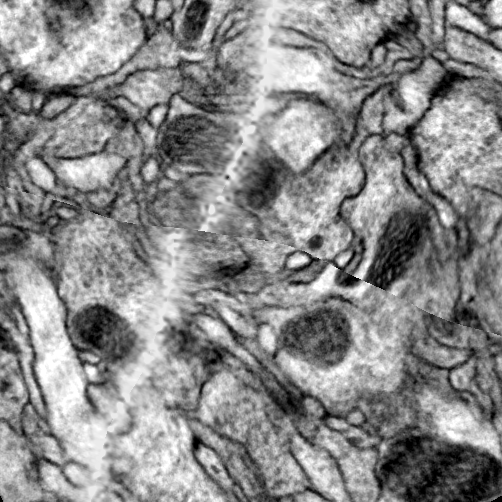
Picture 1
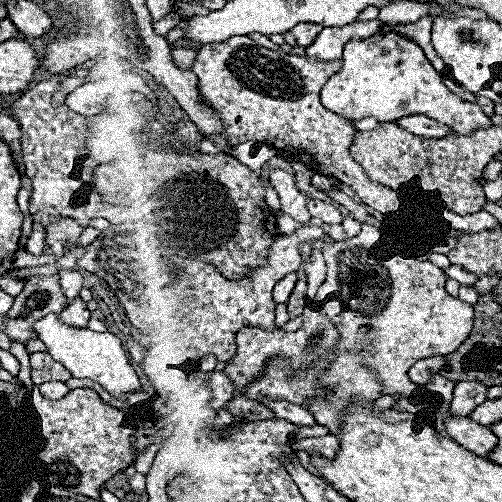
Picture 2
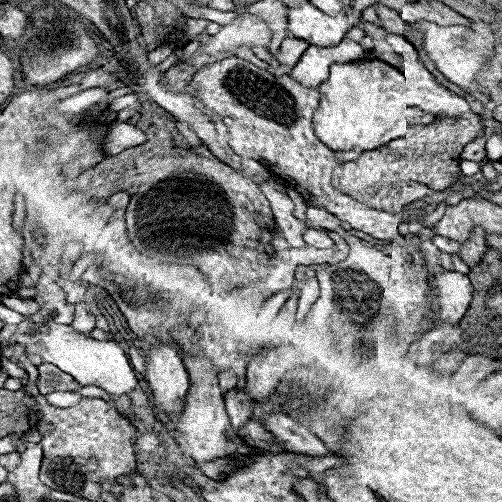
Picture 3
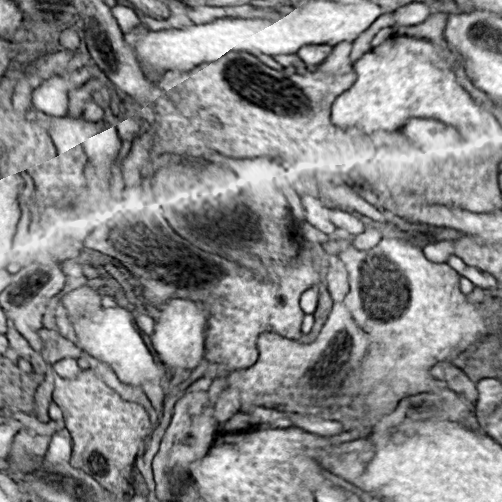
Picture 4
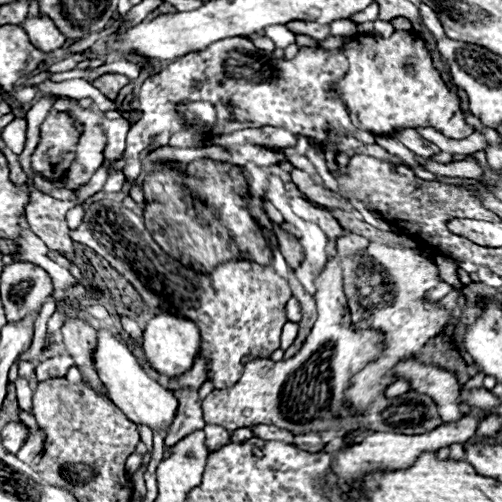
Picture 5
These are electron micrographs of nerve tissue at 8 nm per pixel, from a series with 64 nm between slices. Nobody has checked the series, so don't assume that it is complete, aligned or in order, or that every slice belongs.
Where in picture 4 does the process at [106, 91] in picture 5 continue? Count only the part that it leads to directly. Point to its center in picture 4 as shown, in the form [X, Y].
[93, 111]

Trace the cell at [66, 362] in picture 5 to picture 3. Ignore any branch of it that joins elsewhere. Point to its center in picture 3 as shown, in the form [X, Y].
[59, 400]

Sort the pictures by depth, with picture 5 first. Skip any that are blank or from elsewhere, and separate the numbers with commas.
5, 1, 4, 2, 3

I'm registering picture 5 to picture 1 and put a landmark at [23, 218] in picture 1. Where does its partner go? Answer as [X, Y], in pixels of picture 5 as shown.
[121, 69]

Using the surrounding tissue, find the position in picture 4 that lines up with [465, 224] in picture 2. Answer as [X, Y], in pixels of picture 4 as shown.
[479, 223]

